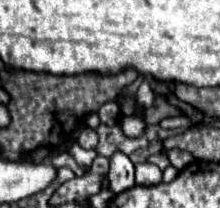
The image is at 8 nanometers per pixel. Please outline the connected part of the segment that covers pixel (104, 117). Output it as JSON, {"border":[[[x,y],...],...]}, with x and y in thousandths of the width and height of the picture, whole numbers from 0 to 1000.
{"border":[[[523,486],[459,505],[459,524],[441,543],[450,543],[450,572],[459,572],[468,601],[532,601],[541,572],[550,572],[550,524]]]}

